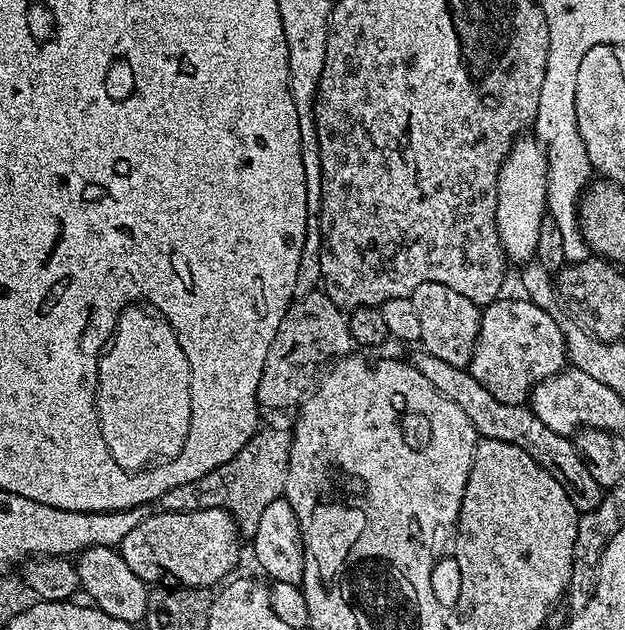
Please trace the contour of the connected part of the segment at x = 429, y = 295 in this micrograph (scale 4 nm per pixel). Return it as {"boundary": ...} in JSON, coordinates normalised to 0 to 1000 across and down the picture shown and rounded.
{"boundary":[[[675,449],[659,463],[662,494],[669,494],[669,513],[675,517],[670,546],[677,559],[696,563],[720,576],[720,583],[749,586],[755,576],[762,533],[768,529],[770,486],[762,484],[746,468],[733,468],[726,456],[714,456],[714,449]]]}

